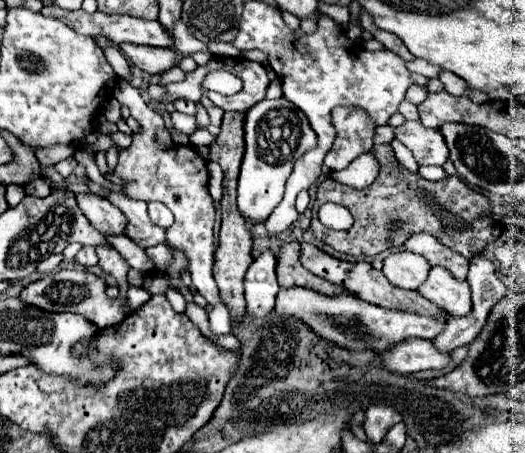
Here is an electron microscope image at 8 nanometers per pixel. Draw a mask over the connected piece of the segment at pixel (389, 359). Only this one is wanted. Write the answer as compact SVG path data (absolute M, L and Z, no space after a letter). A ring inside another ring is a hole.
M410 338L402 344L396 344L390 348L390 352L378 352L380 364L388 372L400 372L400 374L412 374L418 370L442 370L450 356L436 350L432 340L422 338Z

